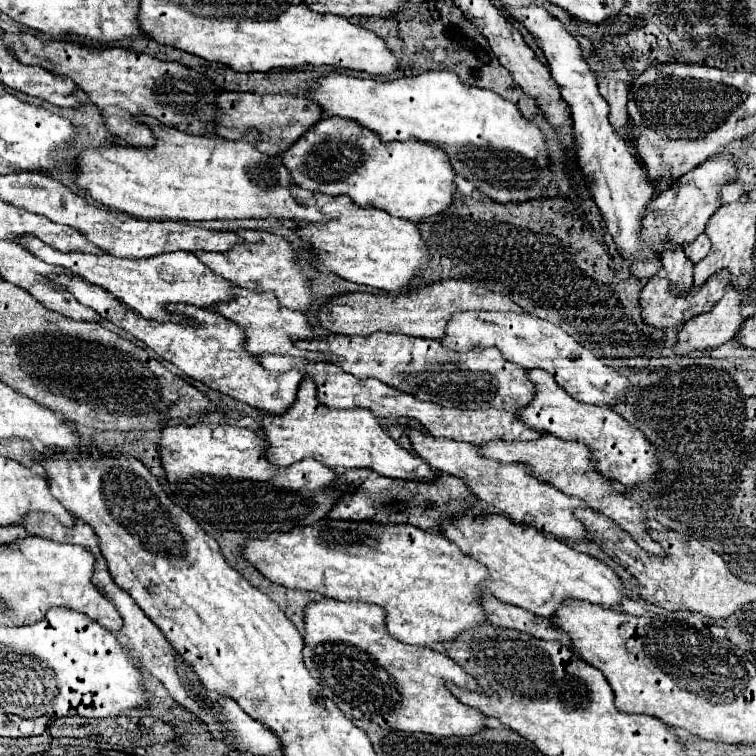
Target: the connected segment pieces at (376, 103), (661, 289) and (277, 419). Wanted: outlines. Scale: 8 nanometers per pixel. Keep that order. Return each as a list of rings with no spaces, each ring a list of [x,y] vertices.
[[[429,71],[395,81],[359,79],[331,73],[311,83],[311,99],[323,105],[325,115],[339,115],[353,121],[357,119],[363,127],[375,129],[383,141],[423,141],[439,145],[449,155],[455,171],[497,203],[525,203],[547,197],[553,171],[549,161],[549,145],[541,129],[533,121],[525,119],[515,103],[493,91],[471,87],[451,71]]]
[[[727,269],[717,271],[715,275],[711,275],[701,287],[693,287],[689,291],[677,293],[671,285],[671,281],[667,281],[667,277],[651,277],[651,281],[647,281],[647,285],[641,291],[641,307],[643,307],[643,319],[647,323],[651,323],[653,327],[659,329],[669,329],[669,327],[677,327],[681,321],[689,321],[691,317],[697,317],[699,313],[705,313],[707,309],[711,309],[711,305],[715,305],[723,293],[725,287],[731,283],[731,273]]]
[[[305,377],[299,385],[295,403],[285,415],[265,413],[263,437],[269,441],[267,457],[279,467],[289,467],[307,457],[317,459],[319,463],[333,469],[355,469],[369,467],[379,475],[393,479],[413,479],[413,481],[433,481],[437,471],[431,469],[427,461],[405,451],[379,423],[379,419],[369,409],[329,409],[317,399],[317,389],[311,377]]]

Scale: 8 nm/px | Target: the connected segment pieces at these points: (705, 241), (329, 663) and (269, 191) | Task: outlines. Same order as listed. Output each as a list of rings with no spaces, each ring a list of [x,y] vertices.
[[[701,233],[695,241],[685,243],[683,247],[685,247],[687,257],[689,257],[693,263],[699,263],[699,261],[709,253],[709,249],[711,249],[711,241],[709,241],[707,233]]]
[[[323,599],[313,601],[305,609],[305,667],[319,681],[323,693],[335,701],[335,705],[353,719],[369,719],[379,727],[391,727],[399,731],[419,731],[429,735],[471,735],[479,733],[485,727],[487,717],[469,705],[463,705],[447,687],[447,683],[457,685],[459,689],[481,691],[475,677],[465,673],[451,657],[445,653],[435,653],[433,649],[413,647],[397,641],[389,635],[385,623],[385,609],[379,605],[367,605],[357,601],[335,601]]]
[[[139,117],[143,123],[149,123],[157,145],[153,149],[133,149],[133,147],[103,147],[97,151],[85,151],[79,161],[79,187],[87,189],[89,195],[123,213],[135,215],[139,219],[175,219],[175,221],[211,221],[211,219],[281,219],[297,223],[321,223],[327,221],[327,215],[319,213],[313,207],[299,205],[293,195],[293,177],[283,165],[281,157],[265,155],[257,149],[257,131],[249,131],[245,139],[227,141],[223,137],[197,137],[183,133],[179,129],[167,127],[151,117]]]

